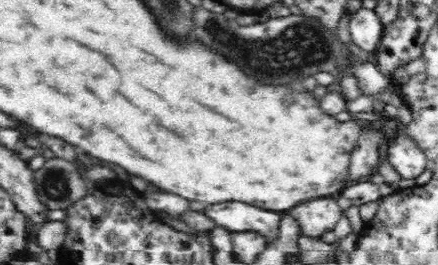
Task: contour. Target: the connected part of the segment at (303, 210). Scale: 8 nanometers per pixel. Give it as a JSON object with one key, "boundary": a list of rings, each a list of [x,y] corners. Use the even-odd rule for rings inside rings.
{"boundary":[[[331,196],[301,201],[293,205],[289,212],[300,223],[302,235],[311,238],[320,238],[322,234],[332,230],[342,216],[337,200]]]}

